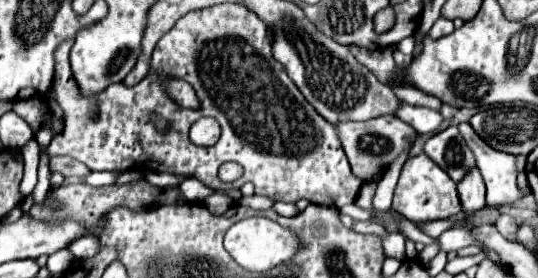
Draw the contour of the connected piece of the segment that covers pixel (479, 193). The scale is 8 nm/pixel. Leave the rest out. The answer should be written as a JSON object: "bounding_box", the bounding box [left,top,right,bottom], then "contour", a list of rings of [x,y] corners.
{"bounding_box":[458,168,484,212],"contour":[[[478,168],[470,170],[464,180],[458,184],[458,196],[462,202],[462,212],[478,212],[480,208],[484,208],[484,180],[478,172]]]}

